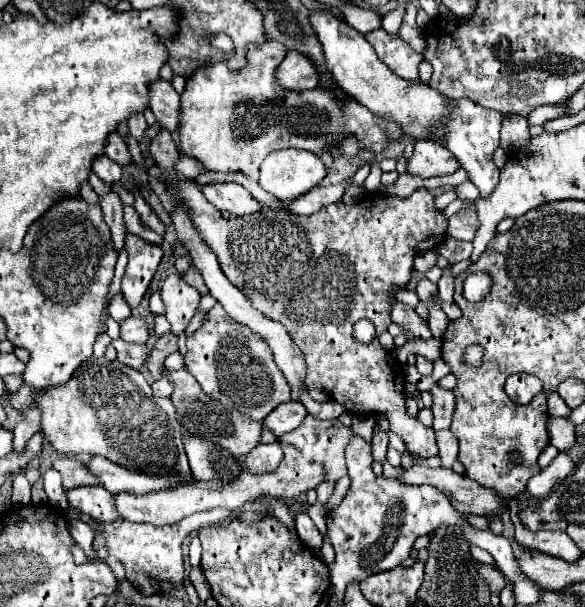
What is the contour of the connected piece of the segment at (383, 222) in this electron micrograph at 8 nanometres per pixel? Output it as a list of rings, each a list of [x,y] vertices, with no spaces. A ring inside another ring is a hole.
[[[161,131],[159,137],[151,141],[151,157],[161,173],[167,177],[167,185],[175,191],[179,205],[191,215],[195,229],[201,233],[207,247],[217,255],[221,271],[225,277],[243,291],[247,301],[261,311],[265,317],[279,321],[293,343],[303,351],[307,361],[307,387],[323,389],[341,403],[349,413],[357,415],[379,415],[387,413],[393,433],[397,433],[411,453],[421,457],[435,457],[437,443],[435,431],[425,427],[421,421],[411,419],[405,413],[405,381],[401,379],[401,367],[395,357],[385,351],[379,343],[379,335],[387,331],[389,319],[389,299],[397,285],[407,285],[415,255],[421,251],[435,249],[443,243],[447,231],[447,219],[435,209],[433,195],[419,187],[409,197],[389,197],[381,193],[365,193],[357,205],[333,203],[319,209],[313,215],[293,215],[289,211],[261,209],[261,213],[251,213],[245,217],[225,219],[209,201],[205,201],[199,185],[181,173],[177,173],[175,163],[179,161],[177,145],[169,131]],[[361,319],[369,319],[375,325],[375,337],[371,343],[359,343],[353,339],[353,325]]]

